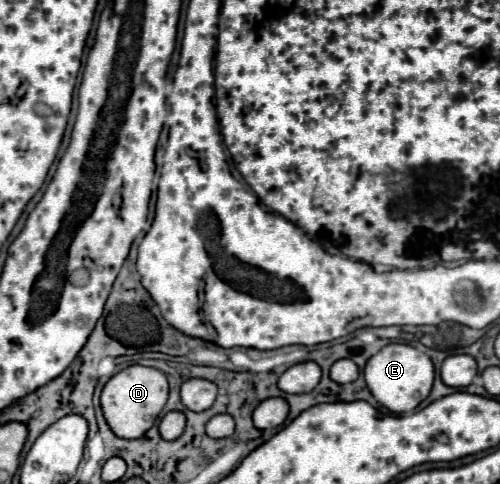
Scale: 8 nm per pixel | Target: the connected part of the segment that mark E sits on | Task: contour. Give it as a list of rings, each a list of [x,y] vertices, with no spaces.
[[[388,344],[368,360],[364,368],[364,380],[380,406],[388,408],[394,414],[404,414],[412,412],[430,394],[434,380],[434,364],[424,352],[416,350],[414,346]]]

